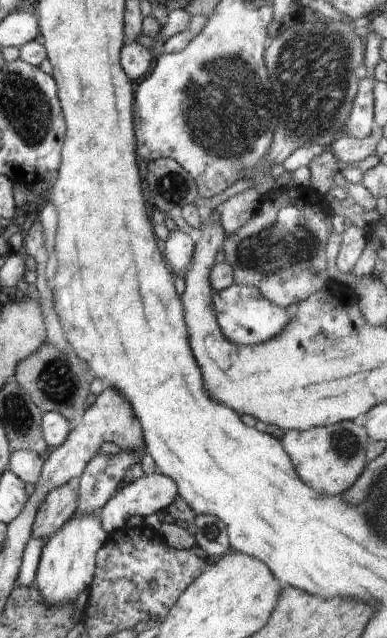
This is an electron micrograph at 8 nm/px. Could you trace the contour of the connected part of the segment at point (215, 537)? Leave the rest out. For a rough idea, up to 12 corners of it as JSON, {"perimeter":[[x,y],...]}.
{"perimeter":[[196,515],[196,544],[214,561],[231,550],[217,516]]}

